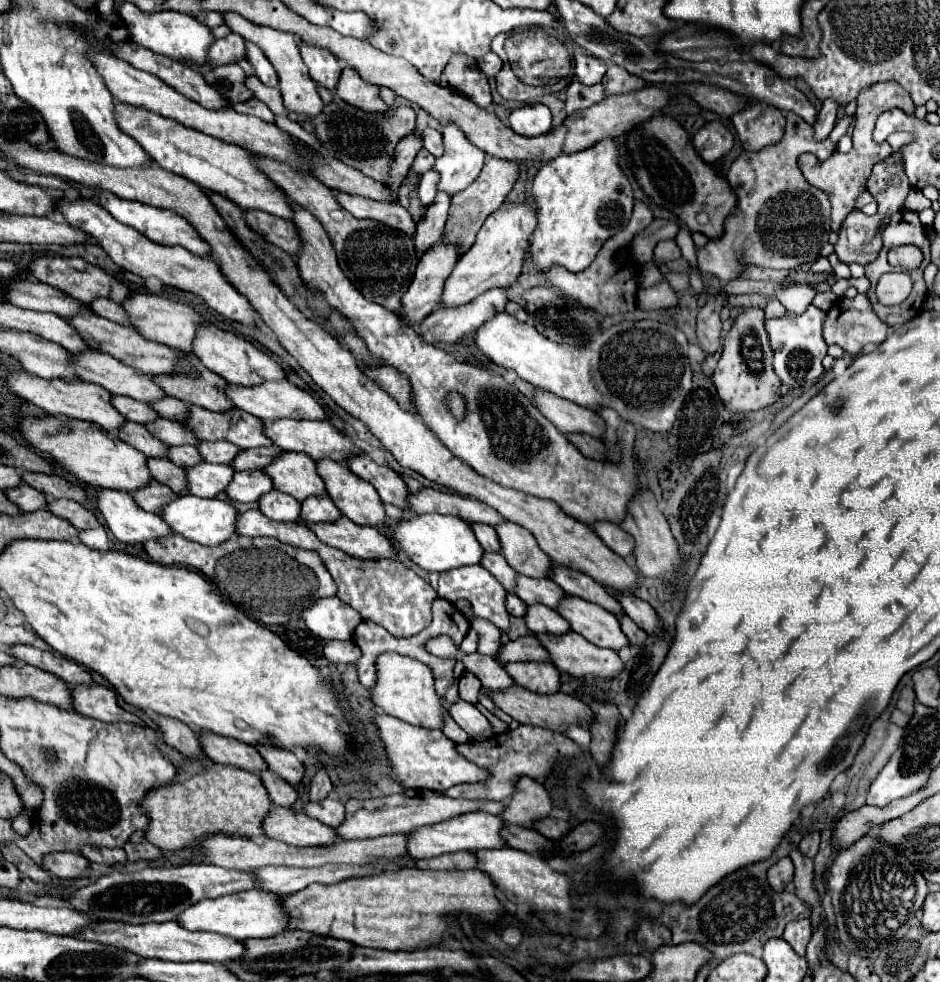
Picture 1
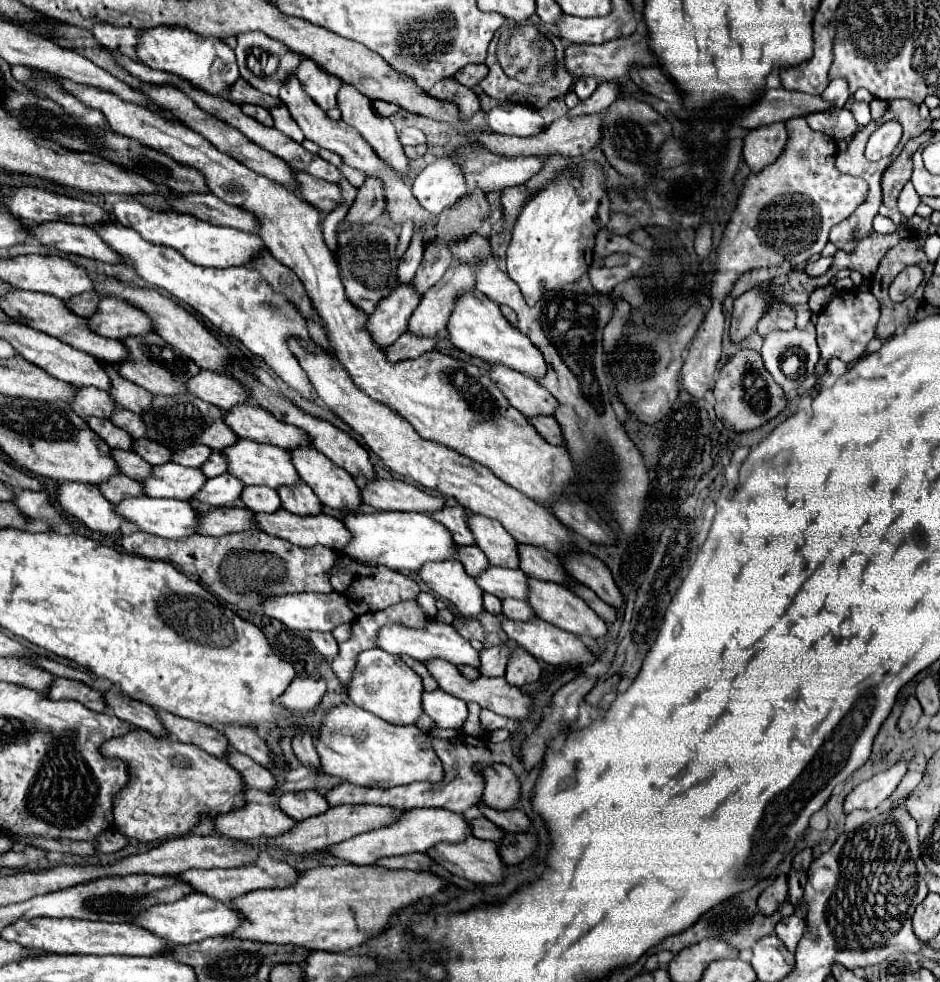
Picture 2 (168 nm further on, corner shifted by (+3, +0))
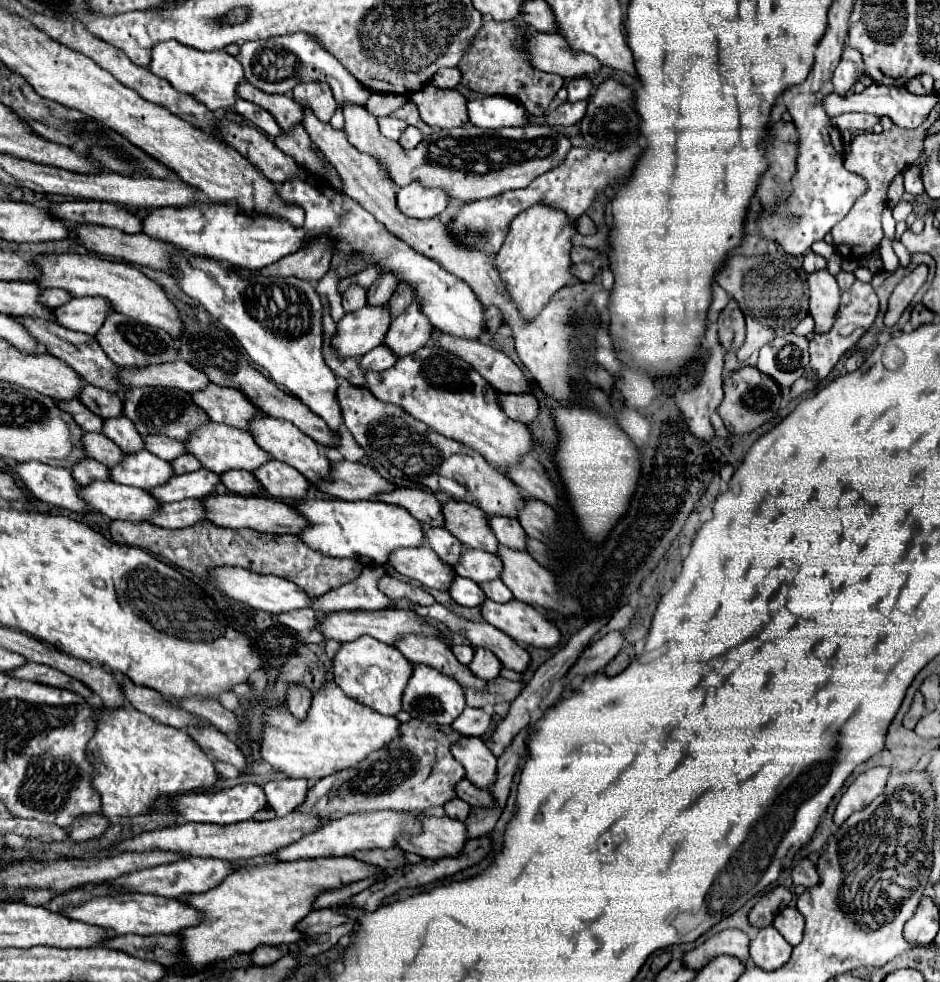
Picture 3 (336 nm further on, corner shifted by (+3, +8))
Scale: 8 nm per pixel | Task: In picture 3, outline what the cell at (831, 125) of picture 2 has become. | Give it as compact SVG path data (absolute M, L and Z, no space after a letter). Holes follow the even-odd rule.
M844 113L844 115L832 117L830 123L832 123L832 127L836 127L840 131L852 129L856 133L856 131L872 131L874 123L878 123L878 117L868 115L868 113Z

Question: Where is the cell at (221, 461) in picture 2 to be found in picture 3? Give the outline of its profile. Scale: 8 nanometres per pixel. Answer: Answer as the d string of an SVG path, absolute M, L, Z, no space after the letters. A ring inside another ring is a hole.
M180 455L180 459L174 459L172 465L174 465L176 475L182 475L182 473L190 473L190 471L202 469L202 463L200 463L194 455Z

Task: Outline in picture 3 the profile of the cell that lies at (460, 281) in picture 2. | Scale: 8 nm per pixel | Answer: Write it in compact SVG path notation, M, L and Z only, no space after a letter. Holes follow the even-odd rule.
M414 301L404 311L404 315L392 319L392 327L388 329L384 345L392 345L392 351L396 351L398 357L404 357L424 347L426 341L432 337L432 329L434 327L426 319L422 305Z

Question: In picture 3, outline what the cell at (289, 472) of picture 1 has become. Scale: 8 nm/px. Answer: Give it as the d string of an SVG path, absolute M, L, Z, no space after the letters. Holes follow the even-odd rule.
M208 423L202 429L194 431L194 435L186 441L186 447L188 447L188 453L196 455L196 459L202 459L204 469L210 469L220 475L226 471L232 471L232 469L244 469L244 471L254 473L264 463L272 461L272 455L268 451L264 451L248 431L224 427L220 423Z

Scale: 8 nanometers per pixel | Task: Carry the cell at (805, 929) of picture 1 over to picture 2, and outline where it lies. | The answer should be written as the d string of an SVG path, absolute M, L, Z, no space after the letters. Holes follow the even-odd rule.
M792 913L792 915L784 917L784 919L780 919L776 929L774 929L774 933L780 937L780 941L786 945L786 949L790 953L796 951L798 941L802 939L804 931L806 931L806 921L804 921L804 917L800 913Z

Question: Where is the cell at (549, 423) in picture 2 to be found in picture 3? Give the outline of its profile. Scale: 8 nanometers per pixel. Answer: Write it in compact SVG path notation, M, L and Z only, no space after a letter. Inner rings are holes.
M498 393L500 405L504 407L504 413L510 415L510 419L516 419L520 423L532 423L538 417L540 405L534 395L504 395Z

